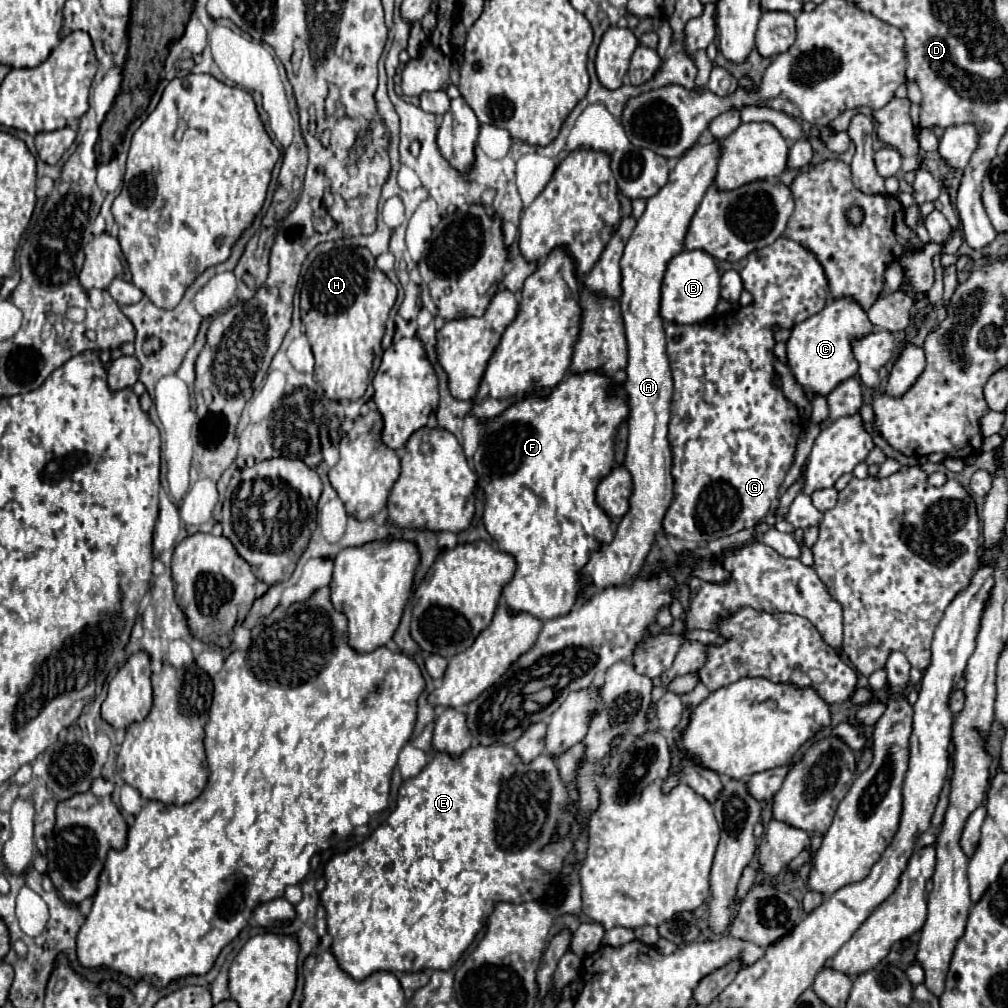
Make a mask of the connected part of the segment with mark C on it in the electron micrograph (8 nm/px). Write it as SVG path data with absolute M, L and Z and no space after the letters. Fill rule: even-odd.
M850 296L836 298L824 306L822 312L806 318L804 322L792 328L792 336L786 342L788 346L788 366L802 384L804 392L808 394L822 394L828 396L842 380L848 380L858 372L858 362L852 354L852 342L858 338L868 336L874 330L872 322L868 320L866 310Z

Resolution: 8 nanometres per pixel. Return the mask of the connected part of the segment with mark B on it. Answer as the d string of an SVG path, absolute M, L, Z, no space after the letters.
M684 250L674 258L670 258L662 280L660 314L664 320L678 324L706 322L710 316L714 316L718 300L720 300L720 272L714 264L714 258L708 252Z

